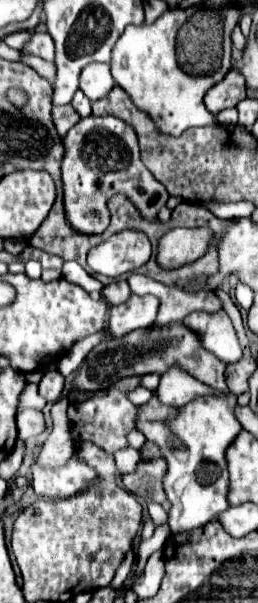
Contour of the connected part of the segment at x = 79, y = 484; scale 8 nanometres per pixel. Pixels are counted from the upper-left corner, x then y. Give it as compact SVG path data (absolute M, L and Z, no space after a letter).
M73 456L67 466L55 472L43 472L37 464L33 466L31 488L37 496L47 498L67 498L83 490L95 478L95 470Z

